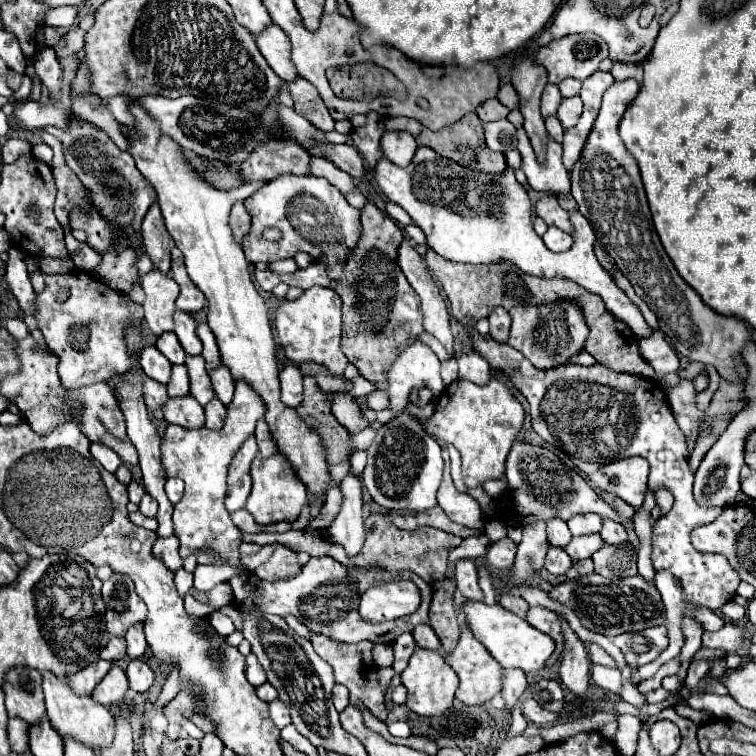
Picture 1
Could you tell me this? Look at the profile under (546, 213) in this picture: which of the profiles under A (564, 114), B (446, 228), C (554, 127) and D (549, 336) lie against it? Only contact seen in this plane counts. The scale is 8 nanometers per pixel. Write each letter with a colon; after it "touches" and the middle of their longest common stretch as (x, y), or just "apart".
A: apart
B: touches (570, 222)
C: apart
D: apart

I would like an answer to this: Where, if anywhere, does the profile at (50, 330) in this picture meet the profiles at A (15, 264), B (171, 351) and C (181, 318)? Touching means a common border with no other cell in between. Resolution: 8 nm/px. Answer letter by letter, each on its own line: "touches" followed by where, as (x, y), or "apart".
A: touches (36, 323)
B: apart
C: apart

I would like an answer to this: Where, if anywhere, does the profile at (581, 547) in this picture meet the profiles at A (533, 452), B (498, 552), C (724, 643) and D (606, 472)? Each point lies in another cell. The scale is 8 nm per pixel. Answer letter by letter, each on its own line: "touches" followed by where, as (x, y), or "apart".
A: apart
B: apart
C: apart
D: apart

